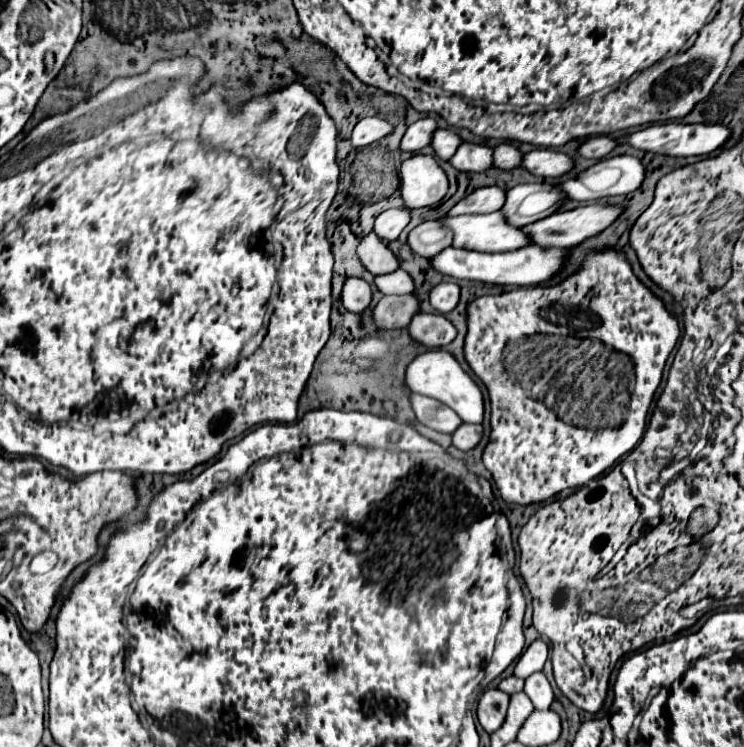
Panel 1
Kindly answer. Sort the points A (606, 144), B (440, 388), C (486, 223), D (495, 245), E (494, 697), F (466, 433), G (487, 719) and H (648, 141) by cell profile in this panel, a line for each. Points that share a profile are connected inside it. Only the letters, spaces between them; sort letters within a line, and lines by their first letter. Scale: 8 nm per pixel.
A
B
C D
E G
F
H

